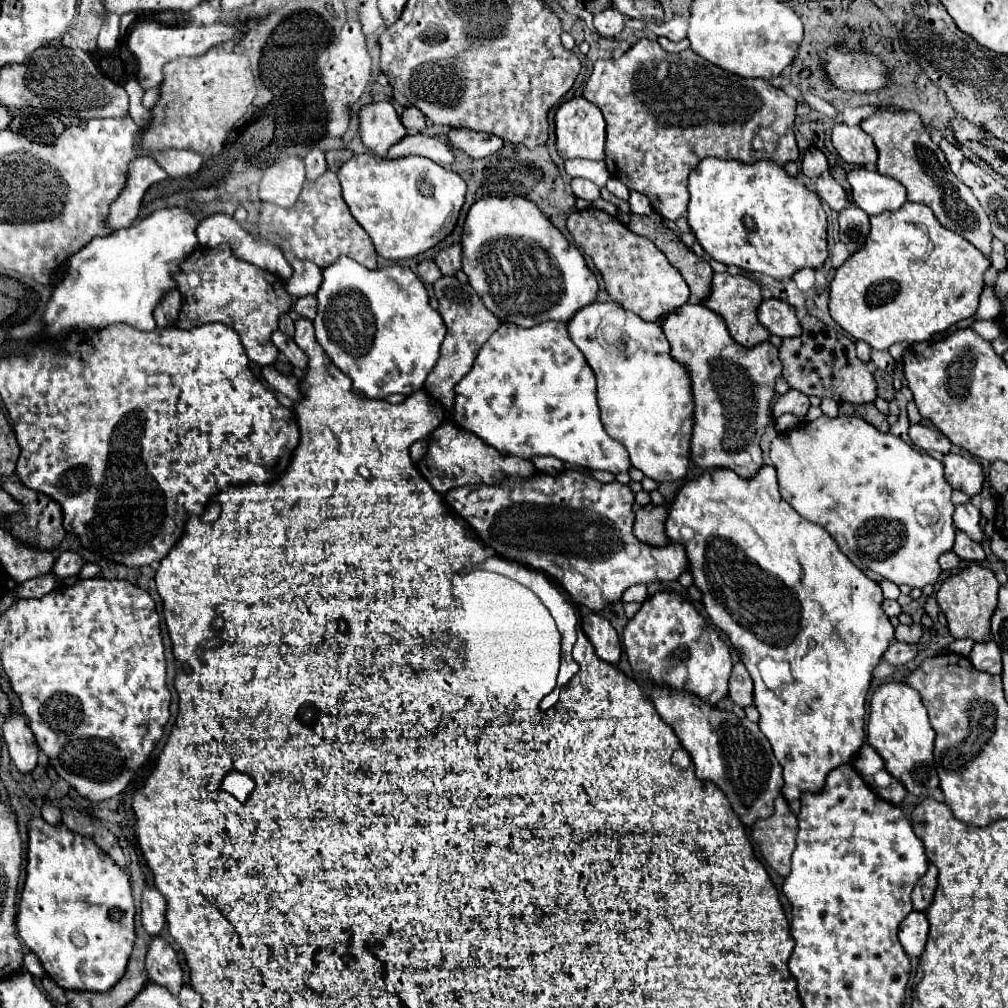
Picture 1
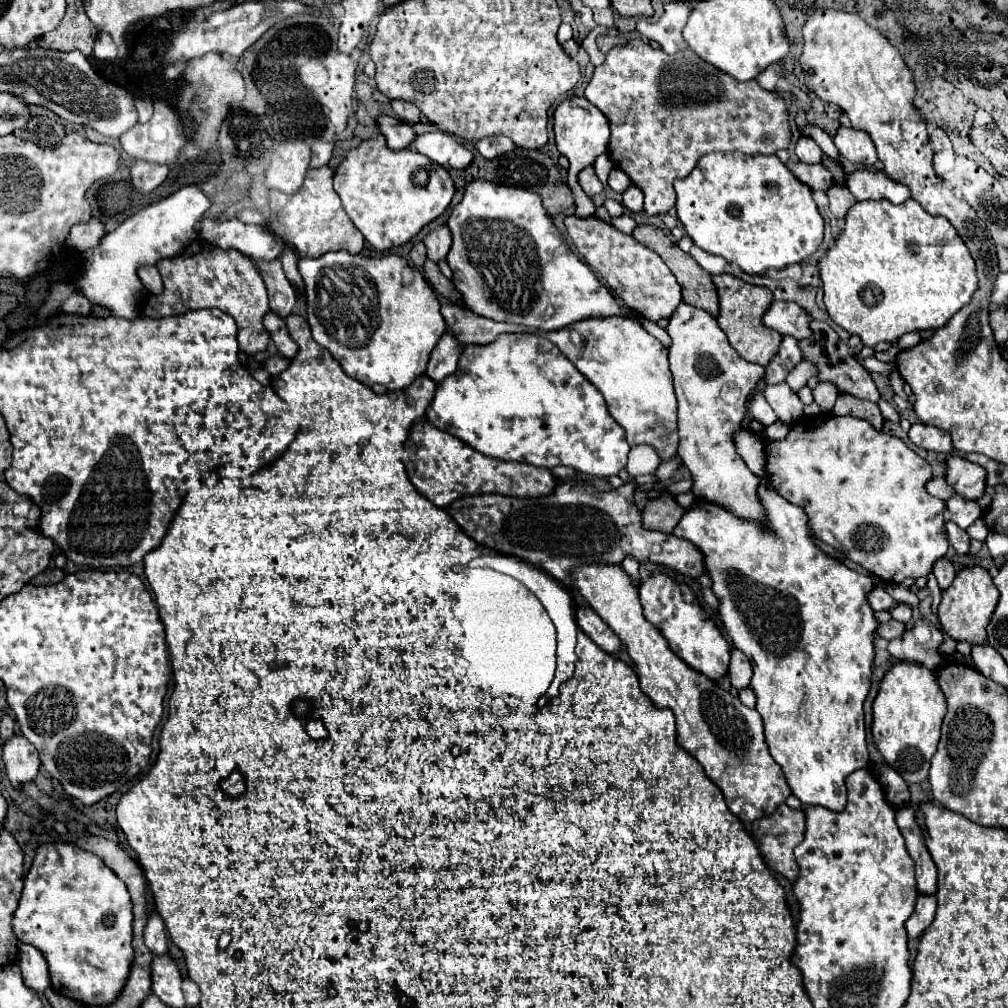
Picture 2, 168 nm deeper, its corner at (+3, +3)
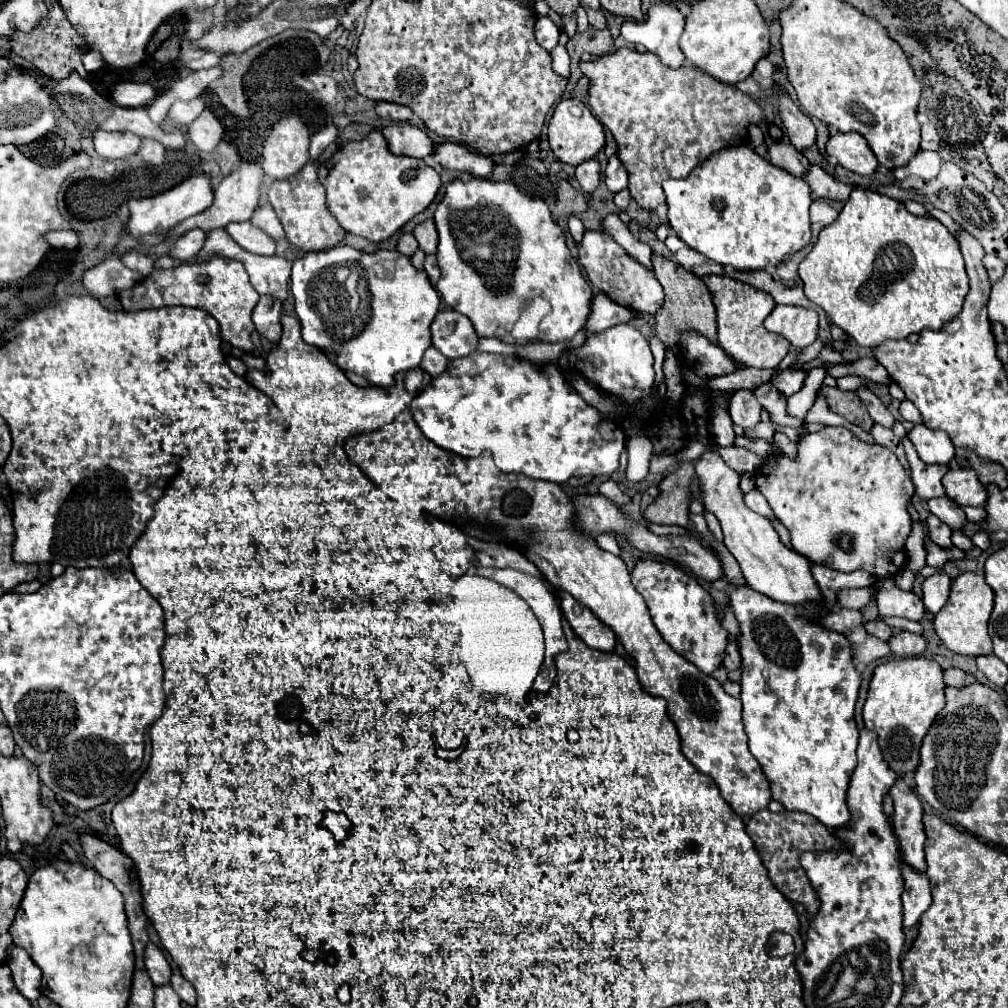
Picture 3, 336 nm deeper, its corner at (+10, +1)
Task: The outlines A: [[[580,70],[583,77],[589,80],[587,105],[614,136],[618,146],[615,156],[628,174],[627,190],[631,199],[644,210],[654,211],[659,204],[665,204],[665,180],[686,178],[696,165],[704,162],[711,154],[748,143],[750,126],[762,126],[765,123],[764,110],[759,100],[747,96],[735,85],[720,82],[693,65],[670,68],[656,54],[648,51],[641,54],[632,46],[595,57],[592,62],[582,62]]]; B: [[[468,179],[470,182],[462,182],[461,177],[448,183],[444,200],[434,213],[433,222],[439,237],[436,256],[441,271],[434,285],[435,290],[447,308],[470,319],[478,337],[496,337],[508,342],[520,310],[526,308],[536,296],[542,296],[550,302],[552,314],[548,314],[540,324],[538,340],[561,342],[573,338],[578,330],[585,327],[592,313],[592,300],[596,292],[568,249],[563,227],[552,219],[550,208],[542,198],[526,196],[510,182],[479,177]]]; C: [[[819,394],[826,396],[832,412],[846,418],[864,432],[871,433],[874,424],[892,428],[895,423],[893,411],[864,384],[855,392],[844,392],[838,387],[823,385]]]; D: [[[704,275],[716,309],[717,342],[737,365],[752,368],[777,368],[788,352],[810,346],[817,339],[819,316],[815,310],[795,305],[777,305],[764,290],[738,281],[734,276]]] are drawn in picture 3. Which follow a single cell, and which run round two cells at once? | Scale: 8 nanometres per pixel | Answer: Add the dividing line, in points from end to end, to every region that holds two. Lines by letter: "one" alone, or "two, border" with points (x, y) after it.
A: one
B: one
C: two, border (855, 392), (855, 395), (875, 423)
D: two, border (777, 305), (763, 319), (762, 324), (769, 331), (781, 335), (790, 344), (792, 349)

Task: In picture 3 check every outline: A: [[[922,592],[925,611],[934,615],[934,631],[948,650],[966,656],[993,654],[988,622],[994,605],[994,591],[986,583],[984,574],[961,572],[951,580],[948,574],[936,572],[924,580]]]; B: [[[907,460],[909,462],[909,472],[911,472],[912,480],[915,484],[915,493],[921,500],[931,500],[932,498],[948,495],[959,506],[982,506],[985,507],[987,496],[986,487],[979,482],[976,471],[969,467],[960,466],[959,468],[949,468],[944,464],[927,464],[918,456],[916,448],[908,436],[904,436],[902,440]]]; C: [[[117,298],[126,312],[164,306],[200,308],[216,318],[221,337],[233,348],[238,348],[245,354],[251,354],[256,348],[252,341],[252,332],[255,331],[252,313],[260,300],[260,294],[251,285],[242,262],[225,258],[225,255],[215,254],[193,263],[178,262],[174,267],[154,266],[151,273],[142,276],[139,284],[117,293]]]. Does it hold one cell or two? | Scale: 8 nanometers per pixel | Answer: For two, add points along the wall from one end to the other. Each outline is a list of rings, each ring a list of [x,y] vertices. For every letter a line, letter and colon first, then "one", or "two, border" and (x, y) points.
A: two, border (952, 580), (943, 606), (932, 614)
B: two, border (949, 468), (941, 477), (941, 484), (946, 494)
C: one

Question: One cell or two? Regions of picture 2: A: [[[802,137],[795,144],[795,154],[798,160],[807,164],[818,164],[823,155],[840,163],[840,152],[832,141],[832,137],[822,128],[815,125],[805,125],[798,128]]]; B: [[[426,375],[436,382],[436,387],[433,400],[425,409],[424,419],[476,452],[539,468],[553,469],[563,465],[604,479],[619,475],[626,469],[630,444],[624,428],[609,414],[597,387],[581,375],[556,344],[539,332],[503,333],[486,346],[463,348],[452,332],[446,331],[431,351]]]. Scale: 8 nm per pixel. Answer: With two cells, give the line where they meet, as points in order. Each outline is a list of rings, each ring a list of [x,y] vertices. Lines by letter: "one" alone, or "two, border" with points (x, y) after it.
A: two, border (802, 137), (804, 135), (810, 136), (824, 154)
B: two, border (463, 348), (459, 353), (456, 369), (436, 383)

